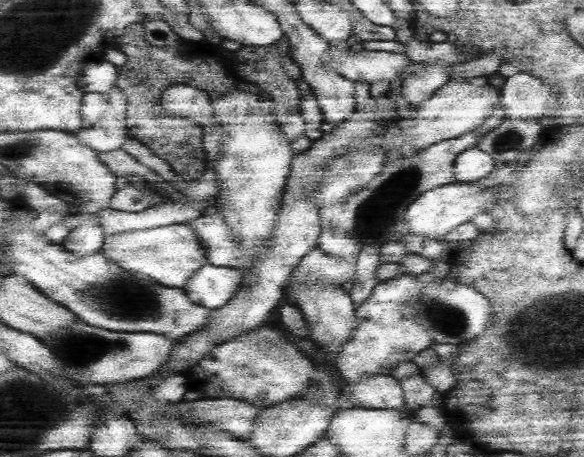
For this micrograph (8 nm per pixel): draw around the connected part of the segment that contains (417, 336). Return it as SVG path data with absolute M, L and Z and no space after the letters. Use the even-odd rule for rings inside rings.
M398 275L392 281L382 281L374 288L372 295L356 307L358 327L336 353L336 367L342 377L350 382L365 380L366 377L389 375L406 362L412 362L418 353L428 349L433 339L414 317L413 310L406 305L418 297L414 289L414 275Z

